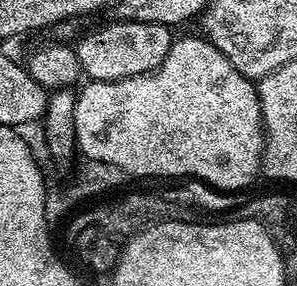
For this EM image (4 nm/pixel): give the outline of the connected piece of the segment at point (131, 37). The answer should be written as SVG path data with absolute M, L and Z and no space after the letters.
M115 20L88 36L83 36L74 45L77 58L83 67L83 76L93 80L124 80L141 74L149 74L165 62L173 39L172 29L165 24Z

